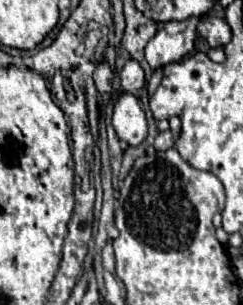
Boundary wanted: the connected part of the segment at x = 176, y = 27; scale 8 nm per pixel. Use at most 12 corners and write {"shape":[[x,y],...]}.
{"shape":[[165,22],[149,40],[151,68],[179,62],[193,52],[197,24]]}

